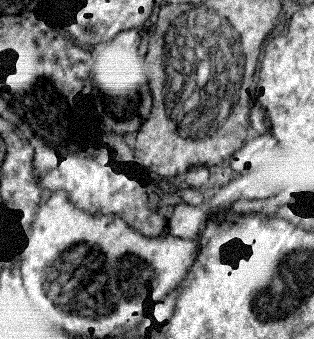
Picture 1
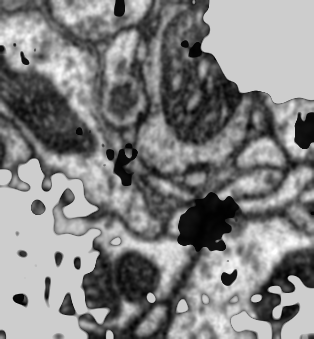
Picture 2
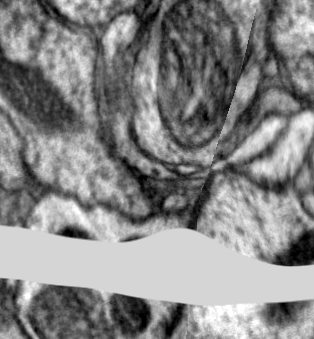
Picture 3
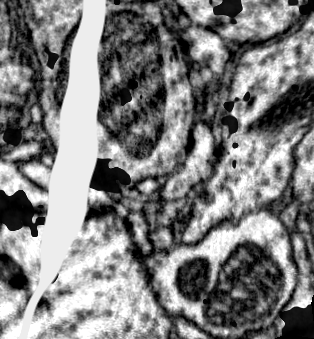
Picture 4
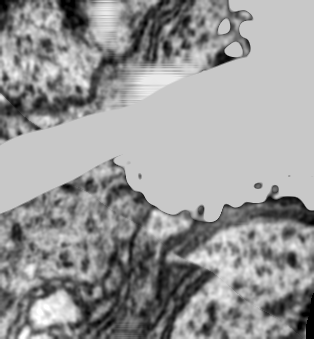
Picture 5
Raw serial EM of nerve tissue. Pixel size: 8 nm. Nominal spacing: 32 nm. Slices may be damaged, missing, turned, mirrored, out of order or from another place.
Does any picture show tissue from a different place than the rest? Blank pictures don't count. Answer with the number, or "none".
5

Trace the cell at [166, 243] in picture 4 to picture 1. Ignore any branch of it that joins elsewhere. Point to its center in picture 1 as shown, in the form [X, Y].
[188, 221]

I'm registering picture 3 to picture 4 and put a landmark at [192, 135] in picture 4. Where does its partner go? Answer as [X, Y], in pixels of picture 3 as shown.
[129, 121]

